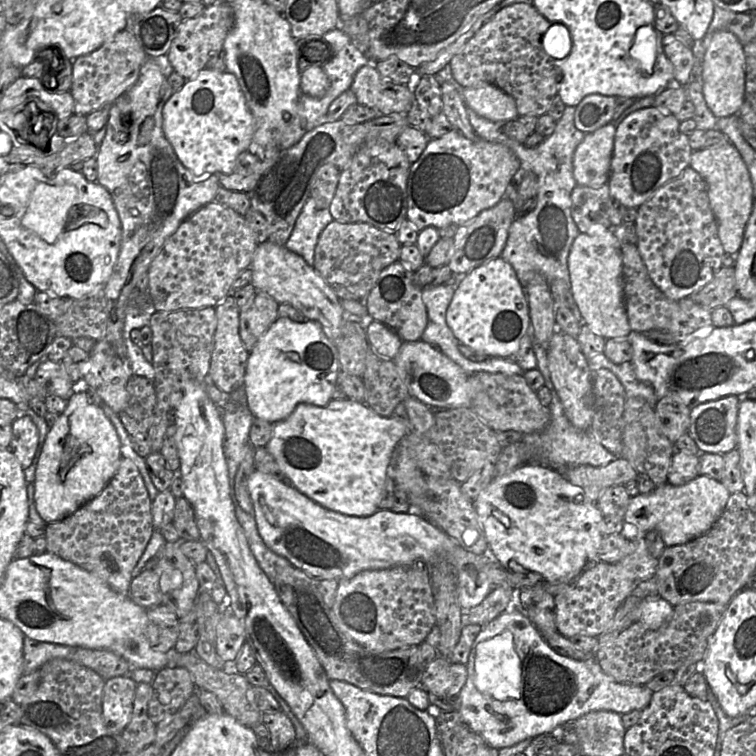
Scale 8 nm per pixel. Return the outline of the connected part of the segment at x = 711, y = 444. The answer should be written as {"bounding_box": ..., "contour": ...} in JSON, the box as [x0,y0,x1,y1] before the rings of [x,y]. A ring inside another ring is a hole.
{"bounding_box":[689,396,743,454],"contour":[[[725,396],[691,409],[689,434],[700,453],[725,454],[738,447],[739,406],[743,396]]]}

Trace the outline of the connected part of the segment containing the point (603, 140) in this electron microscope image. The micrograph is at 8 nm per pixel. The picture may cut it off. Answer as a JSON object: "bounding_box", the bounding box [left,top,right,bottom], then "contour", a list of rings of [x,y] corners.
{"bounding_box":[573,123,616,188],"contour":[[[608,123],[585,135],[573,156],[573,174],[577,185],[600,188],[610,177],[616,127]]]}

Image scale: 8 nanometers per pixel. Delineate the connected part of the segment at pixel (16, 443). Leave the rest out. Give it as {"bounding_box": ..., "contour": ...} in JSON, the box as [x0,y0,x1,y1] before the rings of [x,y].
{"bounding_box":[10,415,39,469],"contour":[[[28,415],[17,417],[11,424],[12,439],[10,450],[23,469],[29,467],[34,459],[39,442],[39,432]]]}

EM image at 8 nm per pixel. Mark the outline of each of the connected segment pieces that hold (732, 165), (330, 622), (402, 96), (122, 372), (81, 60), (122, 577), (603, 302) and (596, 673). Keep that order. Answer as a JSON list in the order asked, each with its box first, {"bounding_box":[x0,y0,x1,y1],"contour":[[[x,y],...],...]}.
[{"bounding_box":[690,143,754,254],"contour":[[[731,143],[693,151],[690,166],[696,170],[707,185],[711,209],[718,226],[718,236],[728,254],[740,250],[746,224],[754,206],[753,185],[747,166],[736,147]]]},{"bounding_box":[273,565,426,698],"contour":[[[292,565],[286,566],[277,574],[273,585],[329,680],[341,680],[379,695],[402,698],[406,698],[412,689],[421,686],[426,666],[420,662],[419,645],[383,652],[361,646],[337,625],[337,619],[319,591],[317,579]]]},{"bounding_box":[350,63,414,115],"contour":[[[373,63],[357,71],[350,90],[355,94],[358,104],[385,115],[405,114],[414,103],[411,84],[395,84],[382,77]]]},{"bounding_box":[83,339,132,413],"contour":[[[106,339],[95,342],[89,352],[87,372],[83,376],[90,390],[94,390],[115,413],[127,404],[127,382],[132,377],[127,356],[120,358]]]},{"bounding_box":[69,30,149,116],"contour":[[[124,30],[90,54],[75,59],[72,62],[72,86],[69,90],[74,99],[74,114],[88,116],[115,103],[137,82],[140,70],[149,58],[135,36]]]},{"bounding_box":[45,457,154,595],"contour":[[[122,457],[118,470],[103,491],[64,519],[49,523],[45,528],[47,552],[70,561],[93,573],[119,594],[129,595],[132,571],[144,553],[154,532],[152,501],[144,480],[134,462]]]},{"bounding_box":[568,225,632,339],"contour":[[[591,225],[587,232],[580,232],[568,255],[568,269],[583,322],[605,339],[627,339],[632,329],[624,304],[621,244],[614,233],[603,225]]]},{"bounding_box":[455,605,653,750],"contour":[[[515,605],[483,626],[465,665],[467,679],[456,696],[455,711],[474,733],[497,750],[541,734],[553,733],[565,723],[592,711],[613,711],[623,715],[632,710],[642,710],[649,705],[653,694],[645,685],[619,683],[602,670],[596,658],[581,661],[557,653]]]}]

